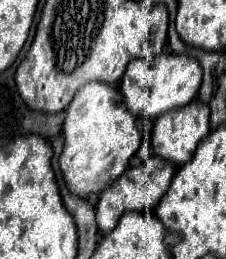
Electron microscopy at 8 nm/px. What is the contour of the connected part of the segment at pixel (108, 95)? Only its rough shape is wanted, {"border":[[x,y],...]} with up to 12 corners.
{"border":[[86,83],[66,109],[60,169],[90,197],[142,143],[120,89]]}

